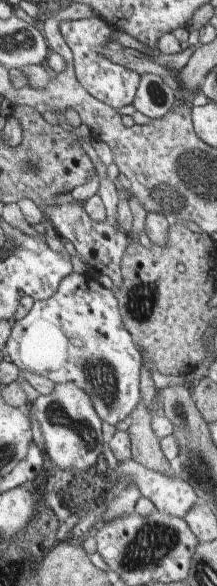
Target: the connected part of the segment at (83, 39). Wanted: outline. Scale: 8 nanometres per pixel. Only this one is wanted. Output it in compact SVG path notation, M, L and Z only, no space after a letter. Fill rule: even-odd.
M91 16L91 19L63 20L60 23L60 32L71 50L77 81L91 96L115 110L134 103L140 84L140 75L123 66L113 64L101 54L101 48L107 46L107 42L111 41L109 36L113 28L104 23L102 19Z

